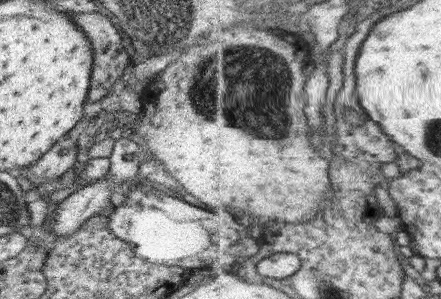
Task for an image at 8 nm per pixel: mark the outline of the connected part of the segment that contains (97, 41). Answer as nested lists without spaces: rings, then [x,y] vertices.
[[[71,12],[64,14],[74,22],[74,25],[88,38],[91,47],[91,70],[89,86],[85,100],[95,102],[111,92],[111,85],[123,74],[123,70],[128,64],[128,56],[121,45],[121,37],[117,29],[111,24],[106,14],[101,12]]]

